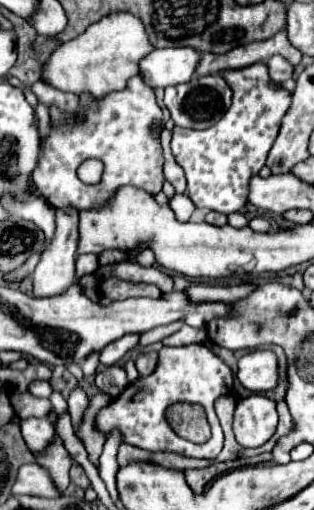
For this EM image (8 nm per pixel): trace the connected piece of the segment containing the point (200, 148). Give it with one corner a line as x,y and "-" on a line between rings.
265,63
245,67
243,71
223,71
233,87
233,103
213,127
197,131
173,127
171,151
187,177
187,195
195,207
235,213
247,203
247,179
265,165
267,153
279,133
279,123
291,103
291,93
277,89
267,75

